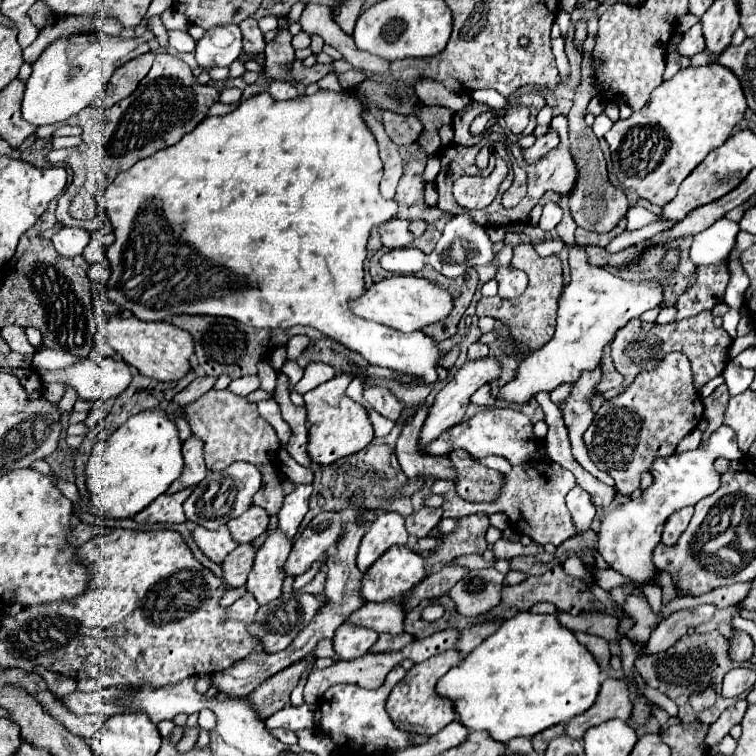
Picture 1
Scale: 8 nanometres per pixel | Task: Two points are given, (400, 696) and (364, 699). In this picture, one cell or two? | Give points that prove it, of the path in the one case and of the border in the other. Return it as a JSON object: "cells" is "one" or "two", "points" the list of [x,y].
{"cells":"two","points":[[406,671],[403,680],[393,687],[386,702],[386,708],[388,716],[391,716],[393,723],[399,729],[414,734]]}

